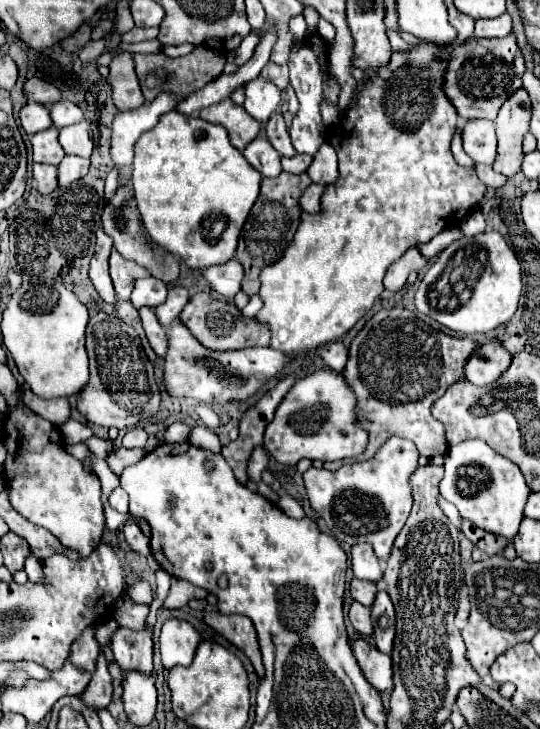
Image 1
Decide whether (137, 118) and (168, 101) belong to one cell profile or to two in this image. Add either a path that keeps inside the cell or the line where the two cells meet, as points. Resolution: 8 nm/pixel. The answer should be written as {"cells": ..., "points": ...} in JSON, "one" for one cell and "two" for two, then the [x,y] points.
{"cells":"one","points":[[151,113]]}

